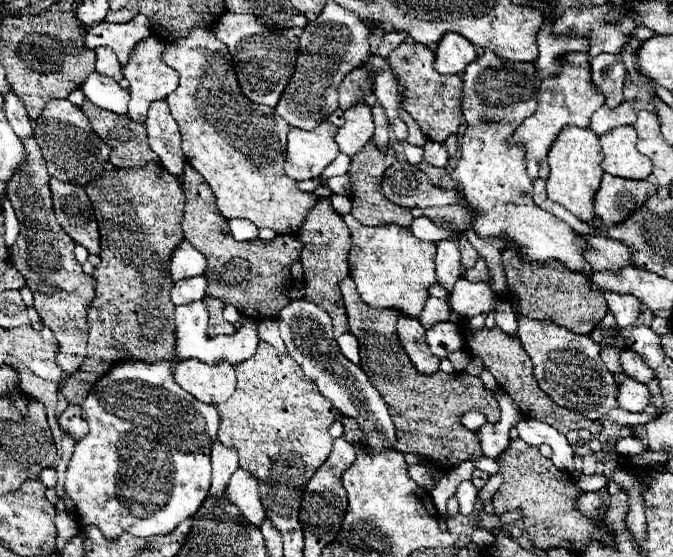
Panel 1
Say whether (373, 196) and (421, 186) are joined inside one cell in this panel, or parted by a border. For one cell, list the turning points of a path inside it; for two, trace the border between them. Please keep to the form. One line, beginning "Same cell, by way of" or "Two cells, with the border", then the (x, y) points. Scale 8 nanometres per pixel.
Two cells, with the border (395, 162), (384, 174), (382, 190), (389, 201), (393, 201), (393, 203), (401, 207), (408, 207), (411, 210)

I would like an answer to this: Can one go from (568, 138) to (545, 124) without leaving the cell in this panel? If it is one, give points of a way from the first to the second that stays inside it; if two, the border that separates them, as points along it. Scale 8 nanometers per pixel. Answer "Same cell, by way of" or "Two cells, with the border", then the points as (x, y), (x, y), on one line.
Two cells, with the border (589, 127), (584, 128), (572, 124), (561, 129), (557, 139), (550, 146), (549, 154), (547, 155), (550, 171), (546, 188)

